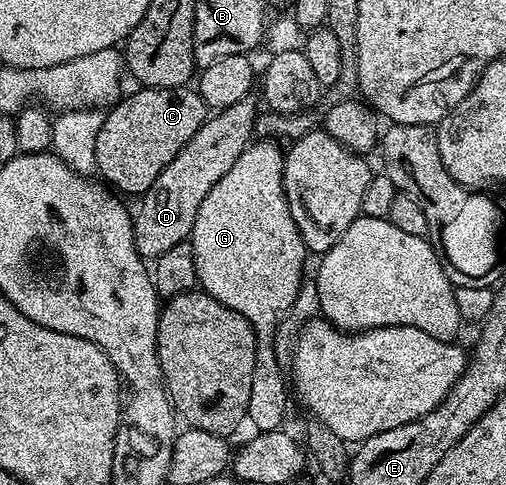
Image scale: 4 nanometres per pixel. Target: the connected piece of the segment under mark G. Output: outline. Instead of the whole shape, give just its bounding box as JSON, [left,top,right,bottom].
[189,139,307,432]

